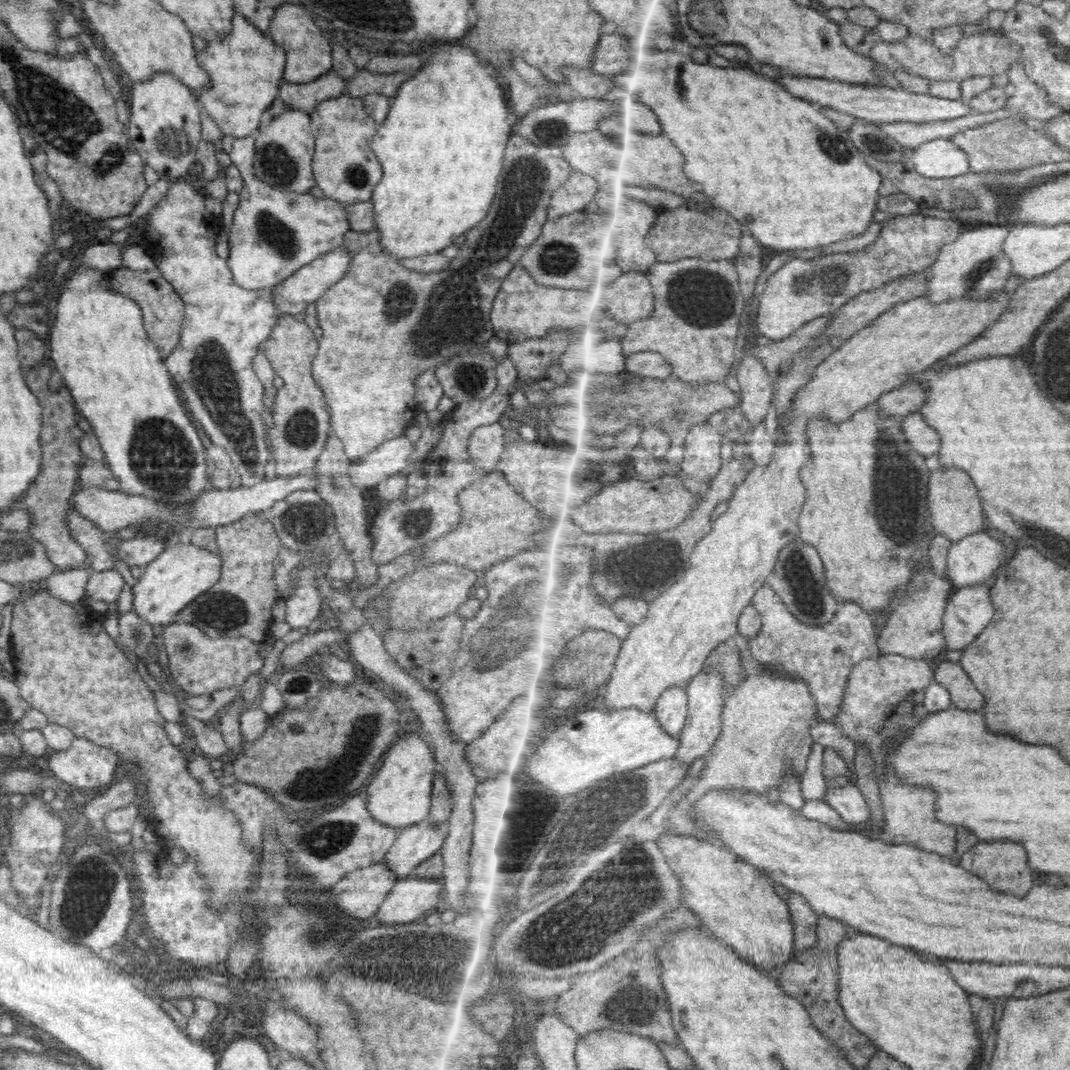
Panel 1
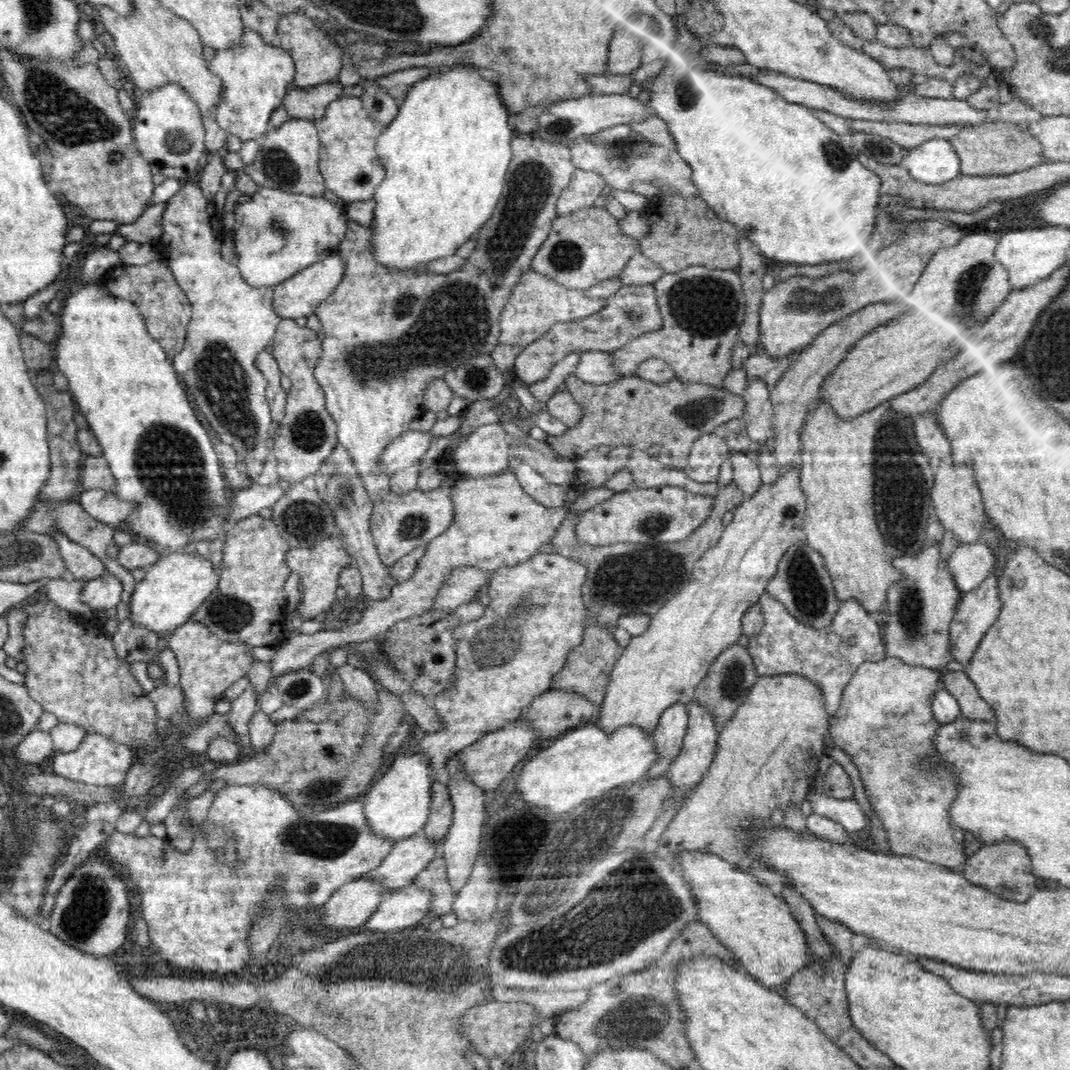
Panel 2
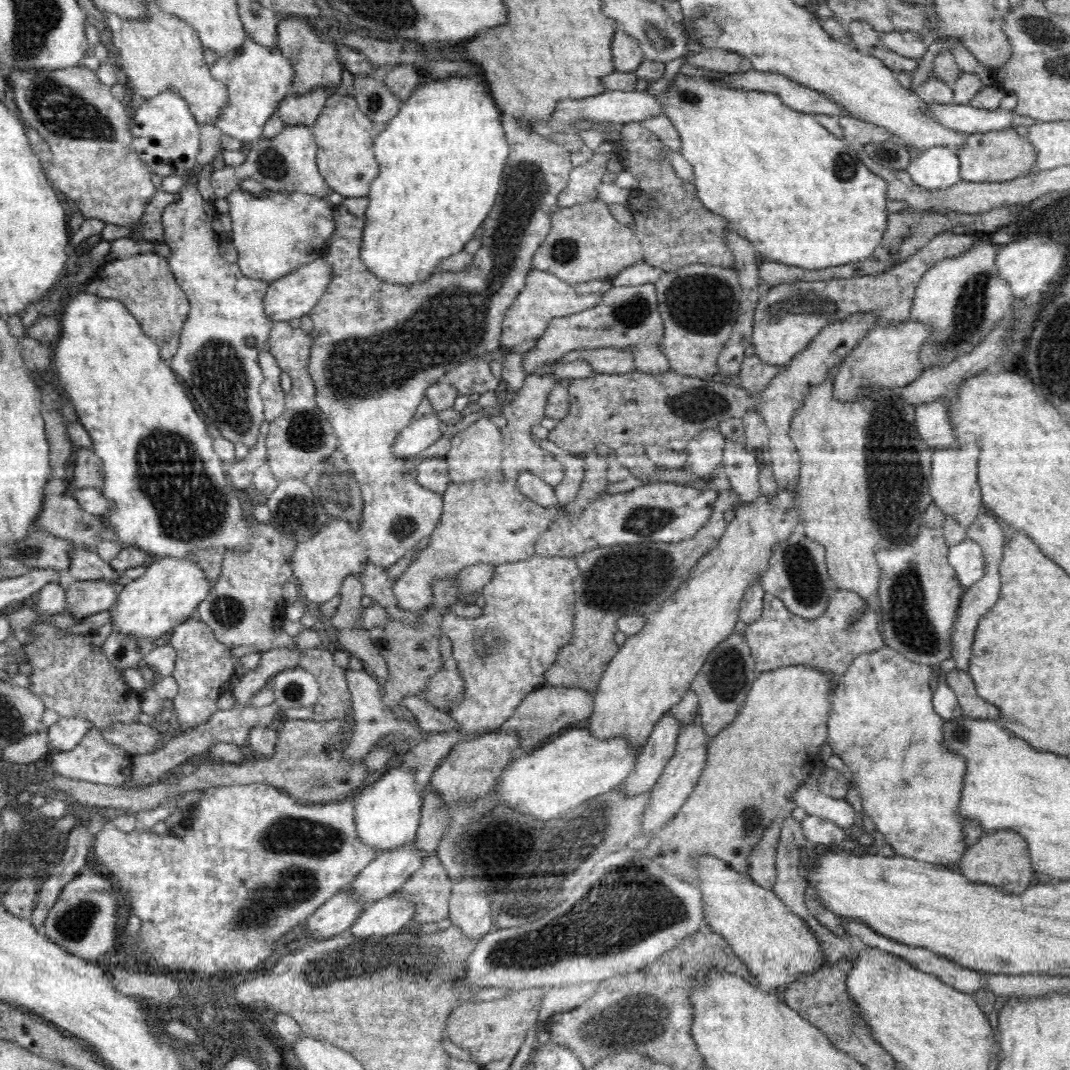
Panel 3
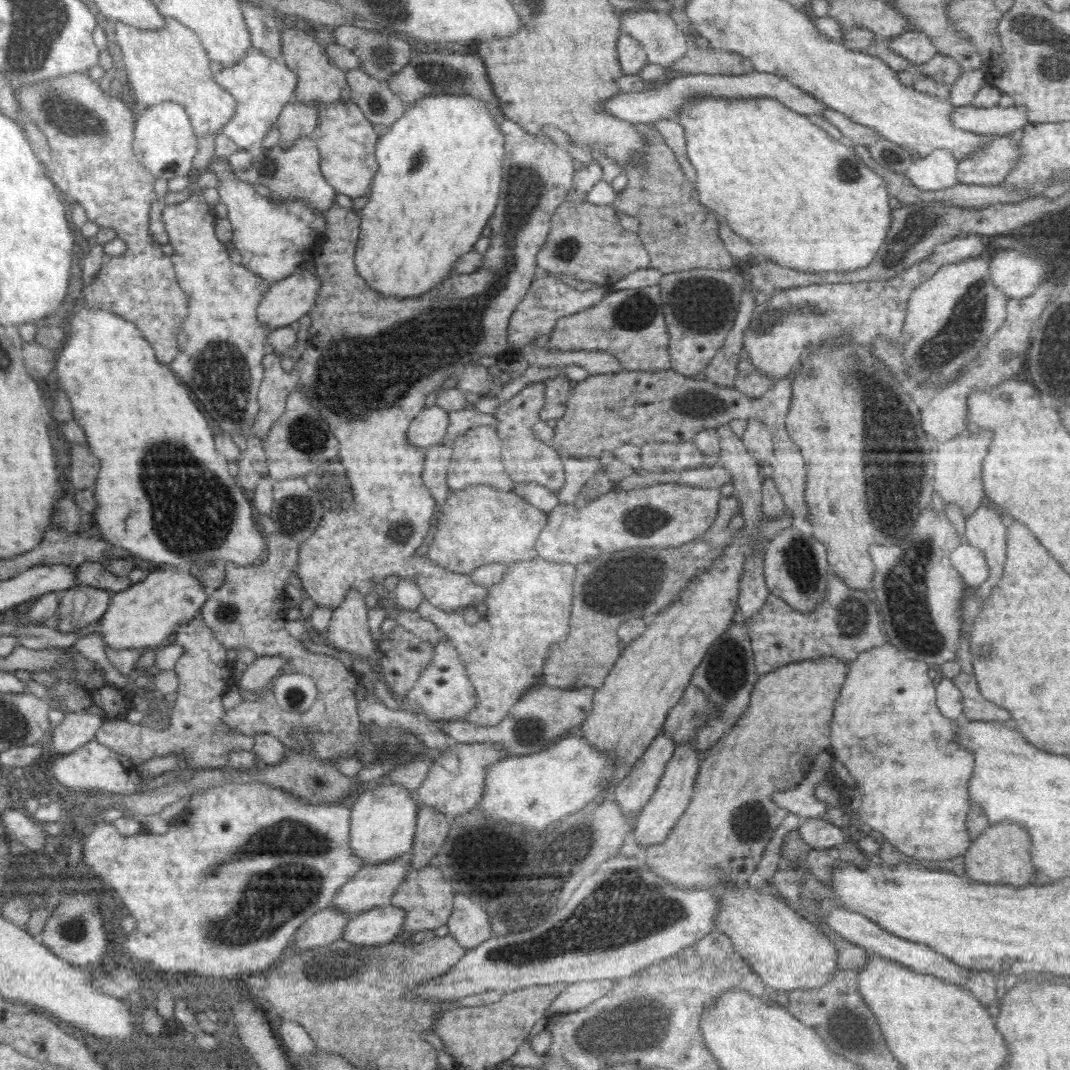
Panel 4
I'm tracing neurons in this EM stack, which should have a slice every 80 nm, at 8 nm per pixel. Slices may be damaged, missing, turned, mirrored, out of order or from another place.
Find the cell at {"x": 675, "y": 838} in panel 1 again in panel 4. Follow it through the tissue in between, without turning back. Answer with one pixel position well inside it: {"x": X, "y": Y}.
{"x": 789, "y": 953}

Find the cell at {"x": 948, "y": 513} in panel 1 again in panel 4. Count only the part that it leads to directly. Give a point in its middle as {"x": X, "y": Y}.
{"x": 956, "y": 469}

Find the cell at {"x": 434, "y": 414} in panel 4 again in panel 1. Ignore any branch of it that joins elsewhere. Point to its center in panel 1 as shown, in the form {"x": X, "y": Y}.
{"x": 392, "y": 457}

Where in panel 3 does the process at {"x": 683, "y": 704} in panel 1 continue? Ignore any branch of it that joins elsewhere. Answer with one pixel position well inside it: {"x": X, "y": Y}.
{"x": 662, "y": 743}

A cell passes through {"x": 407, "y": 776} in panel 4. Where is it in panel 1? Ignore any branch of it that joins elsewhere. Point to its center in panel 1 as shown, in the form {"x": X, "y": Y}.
{"x": 510, "y": 651}

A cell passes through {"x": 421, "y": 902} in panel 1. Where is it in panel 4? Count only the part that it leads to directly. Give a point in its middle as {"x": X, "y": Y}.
{"x": 381, "y": 925}

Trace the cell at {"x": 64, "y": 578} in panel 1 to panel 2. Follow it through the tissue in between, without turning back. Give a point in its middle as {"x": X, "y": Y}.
{"x": 68, "y": 595}

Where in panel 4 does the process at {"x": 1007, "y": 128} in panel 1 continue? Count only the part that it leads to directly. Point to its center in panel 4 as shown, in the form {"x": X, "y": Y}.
{"x": 992, "y": 167}

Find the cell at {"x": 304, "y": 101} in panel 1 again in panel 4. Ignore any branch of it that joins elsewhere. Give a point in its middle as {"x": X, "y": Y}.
{"x": 297, "y": 120}

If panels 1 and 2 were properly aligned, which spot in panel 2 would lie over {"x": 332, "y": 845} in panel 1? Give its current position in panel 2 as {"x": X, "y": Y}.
{"x": 337, "y": 844}

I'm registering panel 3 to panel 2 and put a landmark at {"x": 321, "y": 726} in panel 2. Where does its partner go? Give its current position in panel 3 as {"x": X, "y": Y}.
{"x": 317, "y": 722}

